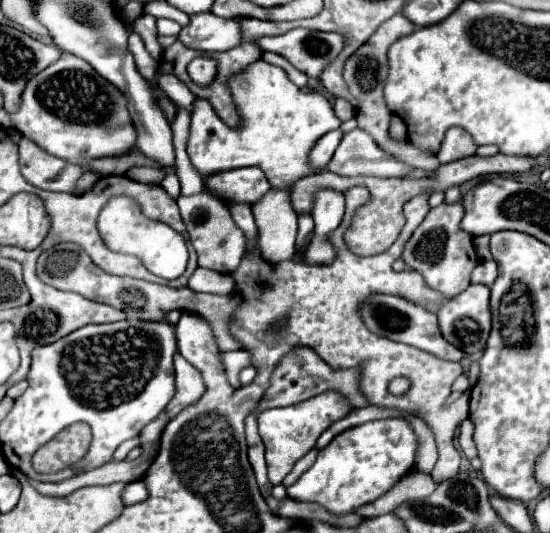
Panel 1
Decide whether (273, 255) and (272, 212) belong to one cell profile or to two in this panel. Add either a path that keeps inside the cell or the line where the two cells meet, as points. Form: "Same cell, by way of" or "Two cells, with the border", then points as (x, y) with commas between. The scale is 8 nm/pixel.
Same cell, by way of (282, 235)

